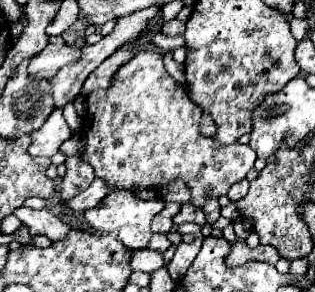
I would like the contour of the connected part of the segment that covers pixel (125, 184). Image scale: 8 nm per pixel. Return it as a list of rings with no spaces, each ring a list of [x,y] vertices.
[[[140,51],[140,55],[136,55],[126,67],[120,67],[120,71],[116,71],[112,79],[112,87],[108,87],[106,91],[90,93],[86,105],[88,105],[88,119],[84,129],[86,145],[80,159],[92,165],[96,177],[104,179],[112,191],[164,187],[170,181],[182,177],[192,191],[192,205],[202,207],[206,191],[212,191],[214,197],[226,195],[228,189],[234,183],[242,181],[246,173],[254,167],[256,153],[250,149],[250,145],[242,145],[242,143],[222,145],[214,139],[200,135],[198,123],[202,117],[202,109],[188,97],[184,87],[166,73],[162,55],[158,51]]]

